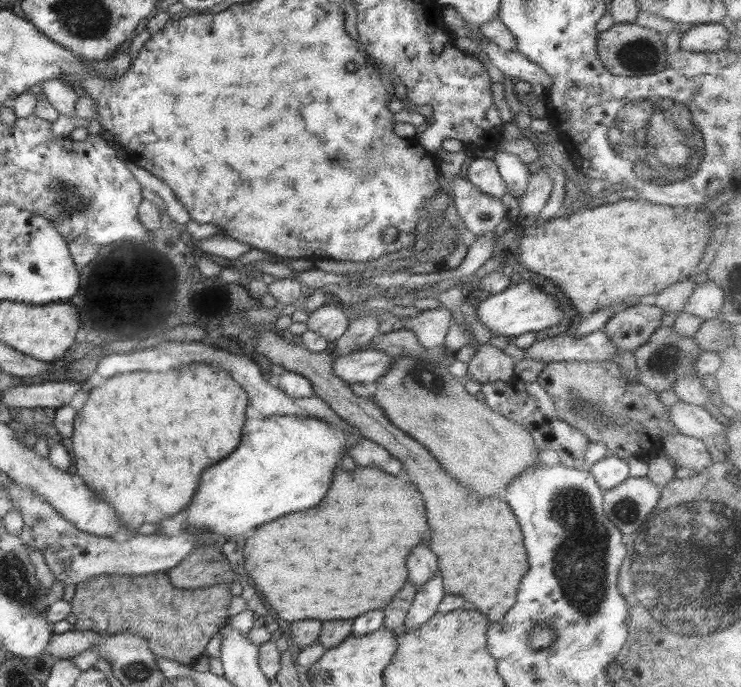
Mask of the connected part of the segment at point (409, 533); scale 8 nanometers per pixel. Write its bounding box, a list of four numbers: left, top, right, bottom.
[243,466,429,624]

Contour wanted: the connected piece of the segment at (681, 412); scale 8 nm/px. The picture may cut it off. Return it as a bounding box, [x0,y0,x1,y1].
[667,400,725,439]

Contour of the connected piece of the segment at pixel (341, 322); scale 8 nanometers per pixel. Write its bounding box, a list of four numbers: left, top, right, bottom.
[305,303,348,343]

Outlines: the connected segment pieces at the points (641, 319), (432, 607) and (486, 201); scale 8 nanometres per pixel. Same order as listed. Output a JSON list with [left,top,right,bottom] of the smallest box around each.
[[602,303,662,351],[395,574,443,635],[450,176,505,236]]

